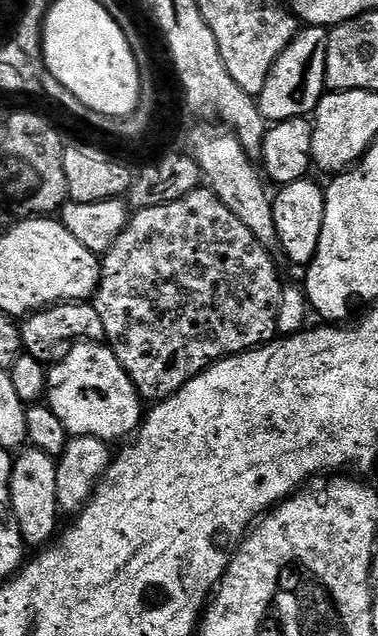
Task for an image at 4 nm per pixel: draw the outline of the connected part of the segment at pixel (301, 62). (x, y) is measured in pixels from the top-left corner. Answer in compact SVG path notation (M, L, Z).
M305 25L294 35L283 55L275 59L275 67L271 67L267 83L263 83L263 91L255 99L266 122L276 123L292 117L312 115L317 110L317 104L327 92L325 68L328 42L329 29L326 26Z

